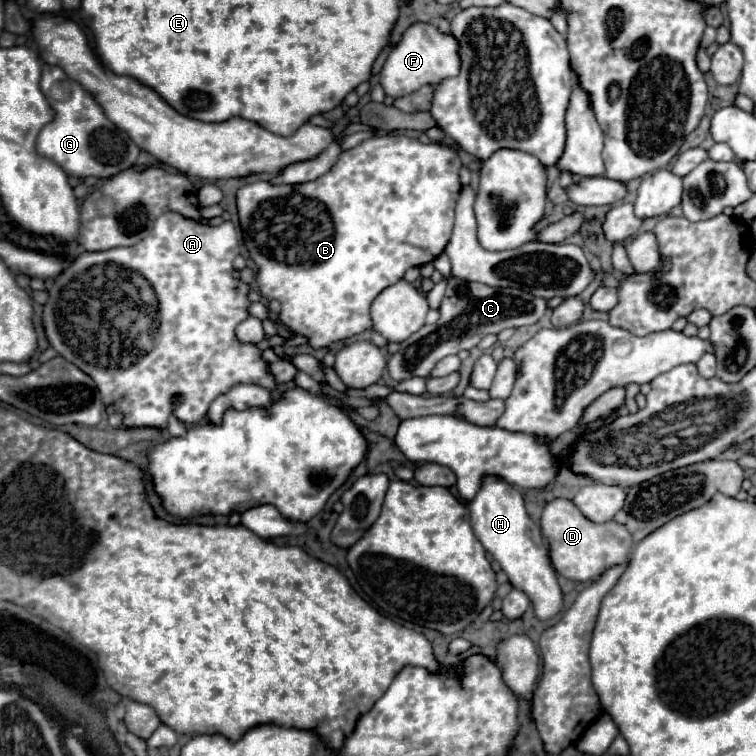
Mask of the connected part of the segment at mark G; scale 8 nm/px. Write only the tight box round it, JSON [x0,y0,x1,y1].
[37,66,141,180]

